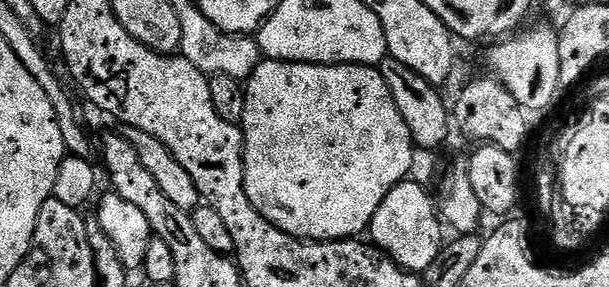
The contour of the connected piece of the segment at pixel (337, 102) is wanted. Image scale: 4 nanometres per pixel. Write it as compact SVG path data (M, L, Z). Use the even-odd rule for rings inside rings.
M263 59L249 80L245 81L244 87L246 101L240 125L244 137L242 161L244 186L252 206L256 206L256 210L260 210L260 214L264 214L268 222L298 240L349 240L361 237L369 229L376 210L380 210L380 202L384 202L390 191L409 177L416 147L408 126L404 126L404 118L400 118L400 110L396 110L392 90L388 90L388 82L384 82L381 71L369 64L293 64L283 60Z

